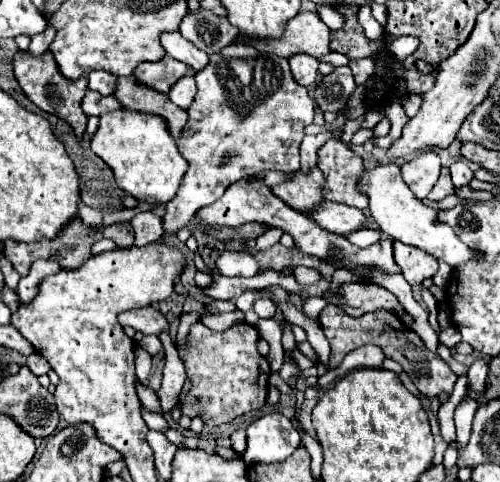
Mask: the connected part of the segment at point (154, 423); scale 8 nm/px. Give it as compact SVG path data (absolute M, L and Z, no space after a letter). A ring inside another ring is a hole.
M142 408L142 417L150 430L165 432L169 429L167 421L161 414L148 412Z

